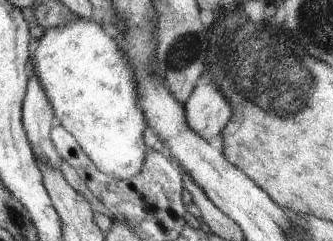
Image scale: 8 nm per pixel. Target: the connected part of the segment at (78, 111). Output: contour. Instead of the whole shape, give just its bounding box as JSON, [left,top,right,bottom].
[28,18,146,180]

